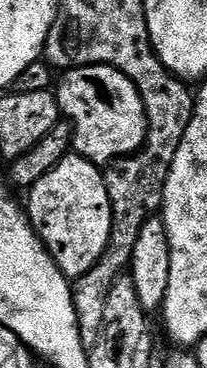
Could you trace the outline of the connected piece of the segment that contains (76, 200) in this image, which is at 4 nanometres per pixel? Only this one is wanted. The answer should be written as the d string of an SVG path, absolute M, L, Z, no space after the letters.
M68 153L31 188L29 218L64 275L78 277L95 270L111 246L113 204L100 164L82 153Z

